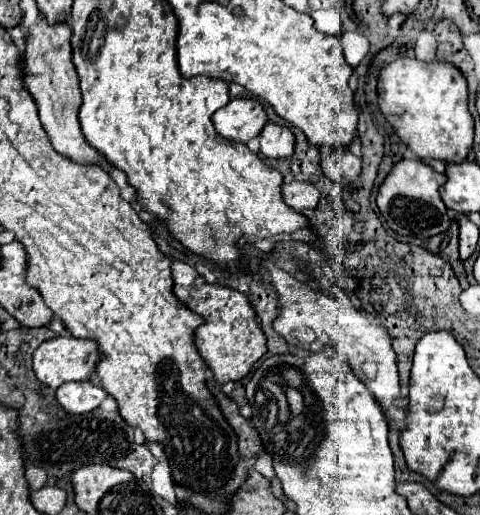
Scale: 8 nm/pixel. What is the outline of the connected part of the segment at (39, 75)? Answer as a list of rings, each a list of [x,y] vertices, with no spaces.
[[[37,16],[37,20],[29,26],[29,40],[25,44],[25,50],[21,54],[21,66],[23,66],[23,84],[27,92],[31,92],[33,100],[39,108],[39,118],[49,134],[49,140],[57,152],[63,156],[69,156],[77,162],[93,162],[99,164],[101,154],[91,148],[85,142],[85,136],[79,128],[79,106],[81,106],[81,90],[79,90],[79,78],[71,62],[71,28],[67,22],[61,24],[47,24],[45,16]]]

